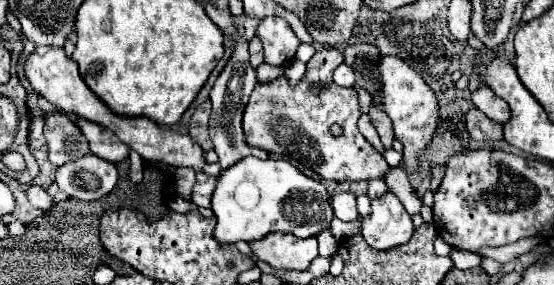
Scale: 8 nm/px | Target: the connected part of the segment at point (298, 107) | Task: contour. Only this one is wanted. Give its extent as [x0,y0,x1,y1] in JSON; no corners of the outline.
[244,48,388,182]

